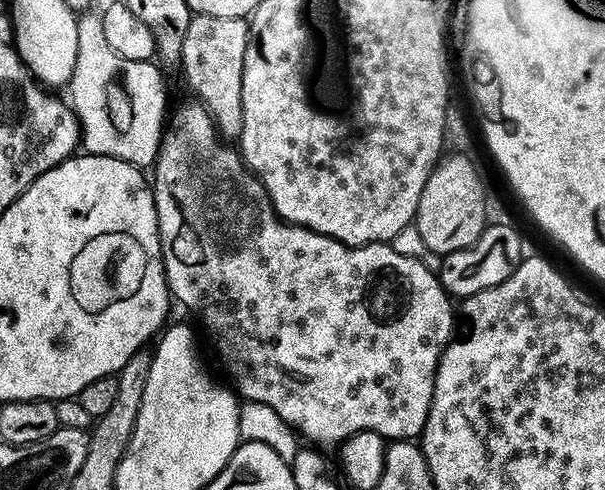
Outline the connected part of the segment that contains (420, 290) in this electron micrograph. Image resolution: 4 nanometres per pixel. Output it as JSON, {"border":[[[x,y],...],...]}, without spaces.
{"border":[[[188,98],[188,101],[178,105],[176,113],[174,112],[175,108],[171,113],[170,123],[160,138],[160,149],[154,165],[156,177],[151,177],[150,180],[152,197],[156,203],[164,277],[171,299],[175,303],[177,300],[182,307],[189,308],[200,319],[201,326],[208,331],[208,340],[212,343],[213,350],[220,352],[220,360],[232,379],[231,387],[245,401],[248,399],[256,404],[265,404],[270,411],[277,412],[290,427],[297,428],[308,439],[305,441],[315,442],[317,445],[339,446],[359,432],[377,432],[385,438],[419,437],[430,414],[436,367],[442,358],[444,347],[454,335],[454,304],[448,291],[440,285],[439,275],[426,270],[422,262],[406,258],[406,254],[398,254],[398,250],[394,250],[391,243],[363,244],[357,248],[349,248],[347,244],[309,228],[287,224],[272,209],[263,184],[248,171],[243,156],[235,147],[227,148],[224,145],[227,143],[216,131],[212,115],[199,100]]]}

